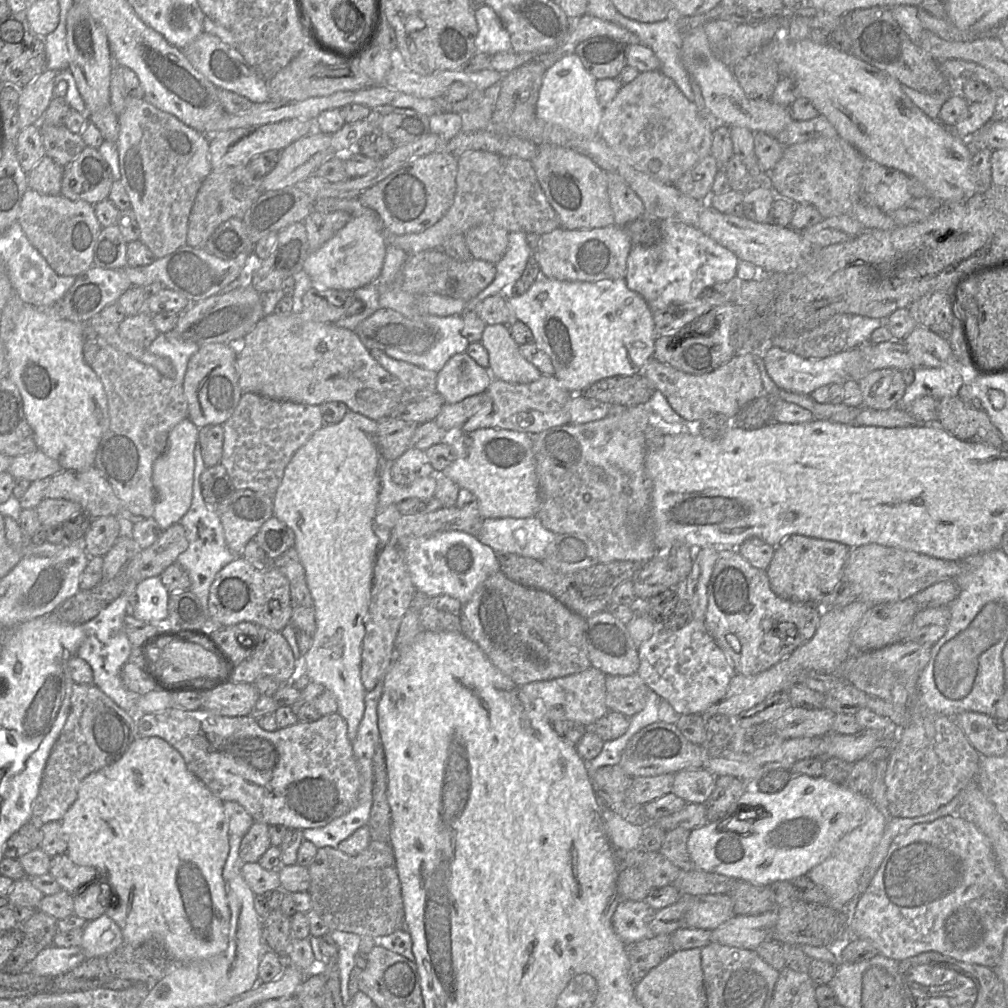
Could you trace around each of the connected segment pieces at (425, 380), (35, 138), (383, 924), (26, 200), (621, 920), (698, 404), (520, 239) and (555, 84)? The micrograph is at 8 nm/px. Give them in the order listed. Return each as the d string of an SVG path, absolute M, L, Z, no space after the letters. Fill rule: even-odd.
M371 349L370 355L385 370L398 378L408 390L422 392L437 392L437 372L396 360L384 353L383 350Z
M38 126L22 129L15 140L16 155L22 170L28 173L44 156L44 146Z
M371 839L368 847L355 856L328 846L319 848L308 866L308 873L310 885L307 891L312 909L330 932L340 930L378 939L403 925L401 882L390 842Z
M28 188L22 196L17 221L29 242L56 274L77 277L93 266L94 248L102 229L95 216L93 205L85 201L72 201L60 194L52 196L40 194Z
M621 900L612 917L612 926L616 934L627 947L654 936L649 929L656 910L644 900Z
M749 353L735 354L727 363L705 374L690 374L652 358L642 373L686 421L700 421L713 414L723 414L733 420L744 406L763 394L755 355Z
M510 232L507 251L503 258L495 264L494 280L477 296L466 302L464 311L473 311L475 306L488 296L504 294L509 291L509 288L523 274L532 254L533 251L526 241L526 233Z
M577 55L563 57L548 68L543 76L536 104L536 117L586 138L599 137L604 108L597 99L596 81L597 79L585 70Z

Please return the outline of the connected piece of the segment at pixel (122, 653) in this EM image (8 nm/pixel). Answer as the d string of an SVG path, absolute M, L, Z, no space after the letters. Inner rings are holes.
M128 583L118 598L101 610L96 617L83 624L85 639L76 653L78 657L84 659L91 666L94 685L120 708L134 715L136 715L136 704L140 694L130 691L124 686L120 673L123 665L128 662L132 650L132 645L124 630L126 605L130 596L136 597L135 588L138 583Z

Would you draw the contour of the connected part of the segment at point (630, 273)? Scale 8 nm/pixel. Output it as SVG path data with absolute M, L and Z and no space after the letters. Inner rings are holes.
M661 220L661 239L650 247L633 246L626 271L627 287L639 293L652 312L672 303L689 302L717 283L736 276L737 256L698 228L677 220Z

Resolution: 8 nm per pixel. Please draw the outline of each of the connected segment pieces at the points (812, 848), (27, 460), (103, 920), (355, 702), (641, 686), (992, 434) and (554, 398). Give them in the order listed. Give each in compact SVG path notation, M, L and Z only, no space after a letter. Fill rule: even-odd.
M791 776L786 786L776 793L748 789L723 818L692 829L687 850L698 870L765 886L777 881L793 881L829 857L839 840L864 822L870 803L869 796L823 776Z
M39 449L33 453L14 457L7 470L14 479L26 479L30 482L49 479L61 471L60 464Z
M106 914L86 922L82 930L80 947L87 959L108 955L124 944L119 926Z
M351 410L340 422L324 425L294 454L273 496L273 515L294 533L294 548L304 568L315 607L316 630L300 669L312 682L325 686L334 694L337 713L345 719L352 743L365 710L367 691L361 681L361 653L376 558L388 543L391 529L402 516L396 504L407 498L434 497L437 483L436 475L417 478L407 486L394 483L390 473L393 461L386 460L381 454L377 430L377 421Z
M638 674L606 676L606 705L609 710L632 717L648 699L649 687Z
M958 396L938 400L936 423L962 441L995 448L1005 445L999 430L991 423L987 414L966 405Z
M542 374L536 381L524 384L493 378L485 393L487 401L484 406L462 424L461 431L494 428L536 434L570 423L568 402L573 395L560 385L554 375Z

